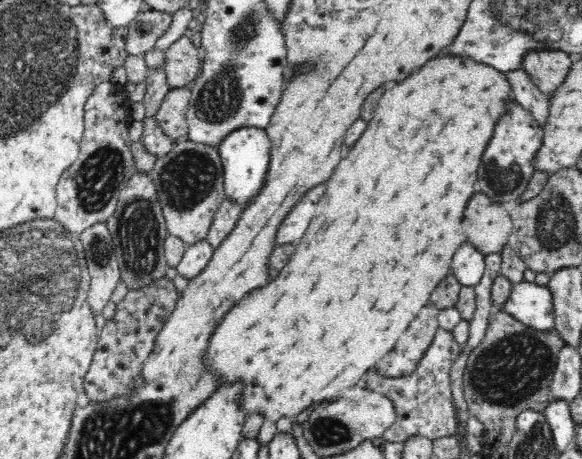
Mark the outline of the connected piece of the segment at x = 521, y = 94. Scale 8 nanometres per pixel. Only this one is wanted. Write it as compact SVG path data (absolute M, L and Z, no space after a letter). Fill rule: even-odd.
M523 69L508 71L506 77L512 87L513 99L527 109L541 126L546 125L550 113L549 96L538 90Z

